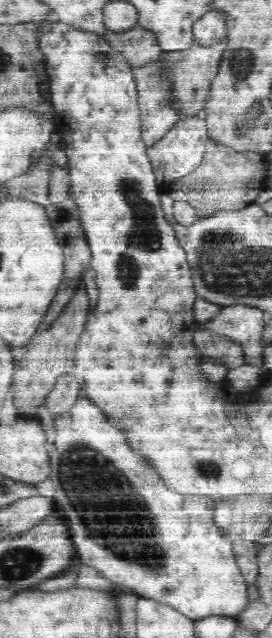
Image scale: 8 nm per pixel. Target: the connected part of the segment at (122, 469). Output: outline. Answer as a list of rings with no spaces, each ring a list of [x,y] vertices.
[[[78,399],[68,411],[56,415],[54,425],[56,427],[56,437],[50,439],[56,447],[56,451],[51,455],[50,465],[52,471],[48,479],[53,483],[55,491],[55,501],[58,504],[59,510],[64,512],[68,524],[74,535],[74,545],[76,545],[78,560],[84,565],[88,565],[92,569],[96,569],[99,574],[108,578],[110,582],[116,586],[120,592],[131,592],[137,597],[153,599],[162,602],[164,605],[171,606],[179,610],[182,614],[187,615],[190,619],[198,620],[208,616],[224,616],[238,620],[246,610],[252,606],[252,599],[248,597],[248,585],[240,570],[238,564],[234,561],[232,552],[232,540],[227,539],[220,530],[214,526],[213,509],[215,502],[210,498],[198,498],[194,496],[185,496],[177,493],[172,493],[166,484],[160,480],[158,474],[150,469],[142,458],[138,457],[132,451],[128,451],[126,447],[126,439],[122,439],[122,433],[118,429],[114,429],[115,425],[106,425],[108,421],[104,419],[104,415],[98,411],[98,407],[94,407],[88,399]]]

